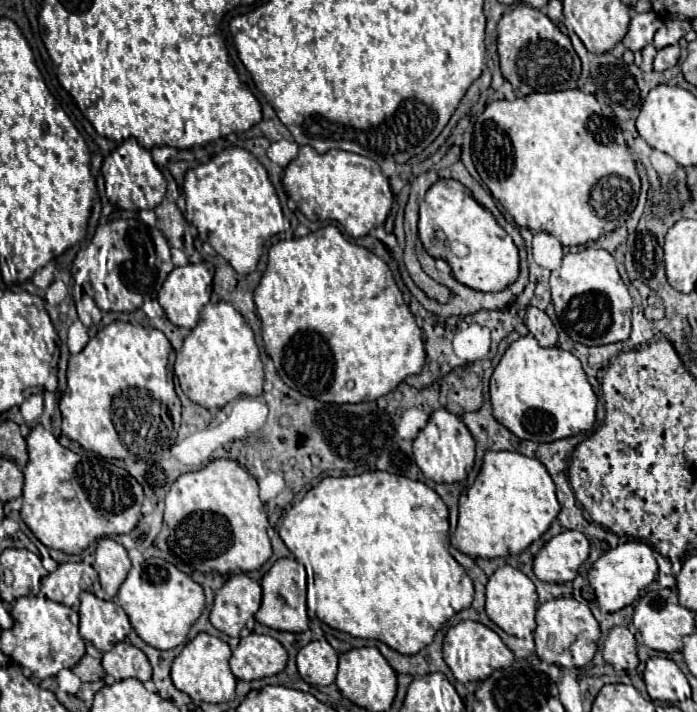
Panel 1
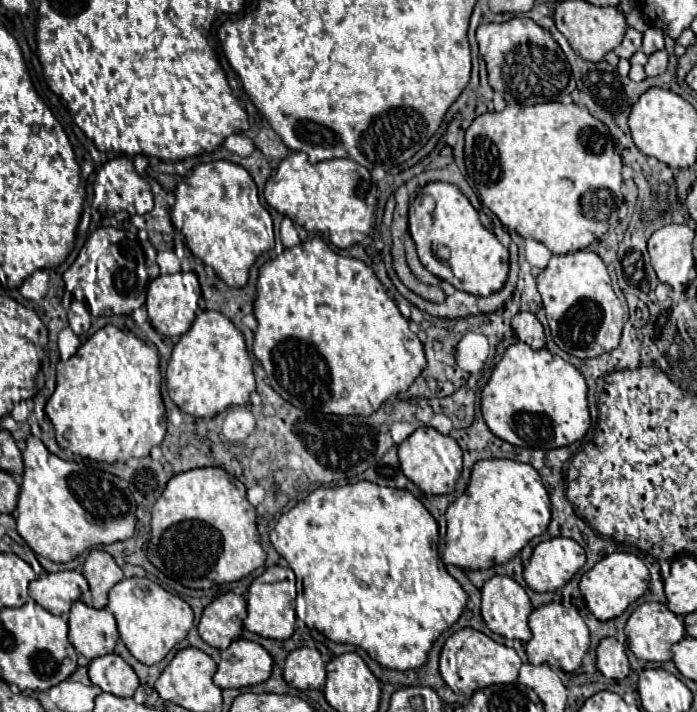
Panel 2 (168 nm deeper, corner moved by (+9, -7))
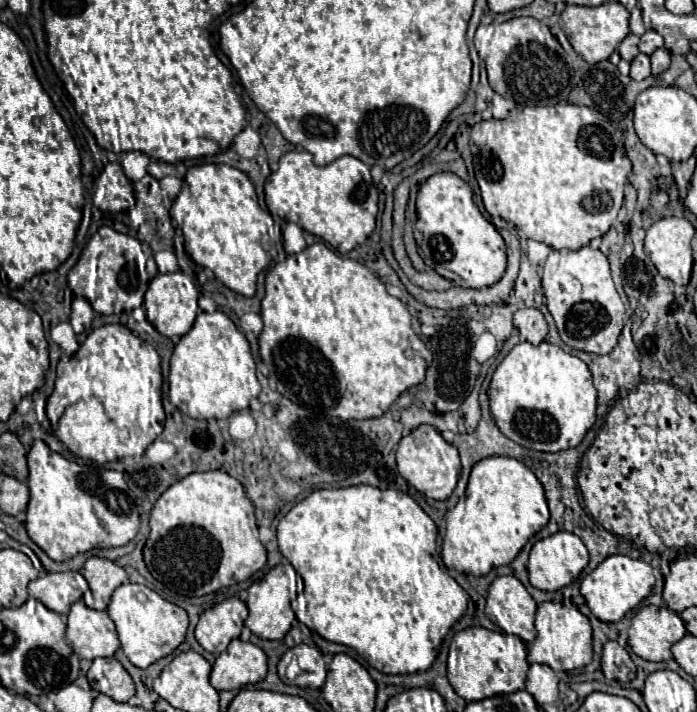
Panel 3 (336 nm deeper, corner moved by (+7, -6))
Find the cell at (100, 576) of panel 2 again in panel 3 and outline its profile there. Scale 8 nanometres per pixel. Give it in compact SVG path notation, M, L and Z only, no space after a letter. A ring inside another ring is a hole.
M90 557L82 567L82 575L89 585L83 601L87 607L98 611L104 611L110 603L114 589L128 581L128 575L120 565L102 557Z

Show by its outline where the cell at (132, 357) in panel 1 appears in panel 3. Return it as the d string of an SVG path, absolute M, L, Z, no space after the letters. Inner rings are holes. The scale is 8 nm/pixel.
M104 325L94 329L80 345L76 355L58 363L58 377L54 393L48 397L46 415L54 427L56 437L78 457L106 463L122 457L140 457L146 447L162 433L162 373L156 349L124 325Z

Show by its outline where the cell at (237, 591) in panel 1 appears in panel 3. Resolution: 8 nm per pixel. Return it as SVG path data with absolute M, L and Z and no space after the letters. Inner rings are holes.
M230 597L200 615L196 625L196 639L206 651L220 655L232 639L240 637L246 617L246 605L238 597Z

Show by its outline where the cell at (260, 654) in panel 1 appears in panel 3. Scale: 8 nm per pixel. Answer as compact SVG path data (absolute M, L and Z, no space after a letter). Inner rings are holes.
M234 639L226 651L218 655L214 661L210 683L218 691L238 689L244 685L260 683L268 671L266 653L254 643L244 643Z

